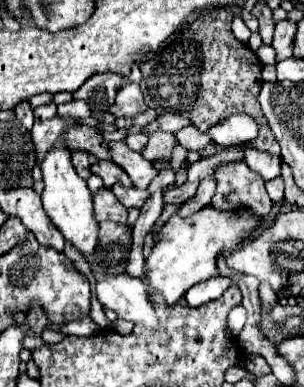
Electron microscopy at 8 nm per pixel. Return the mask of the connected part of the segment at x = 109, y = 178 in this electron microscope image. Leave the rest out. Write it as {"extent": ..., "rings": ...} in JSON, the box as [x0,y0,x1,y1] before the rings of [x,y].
{"extent":[90,160,118,188],"rings":[[[100,160],[100,162],[90,166],[90,172],[98,174],[104,180],[106,188],[110,188],[116,182],[116,170],[118,170],[118,166],[114,162],[110,162],[110,160]]]}

